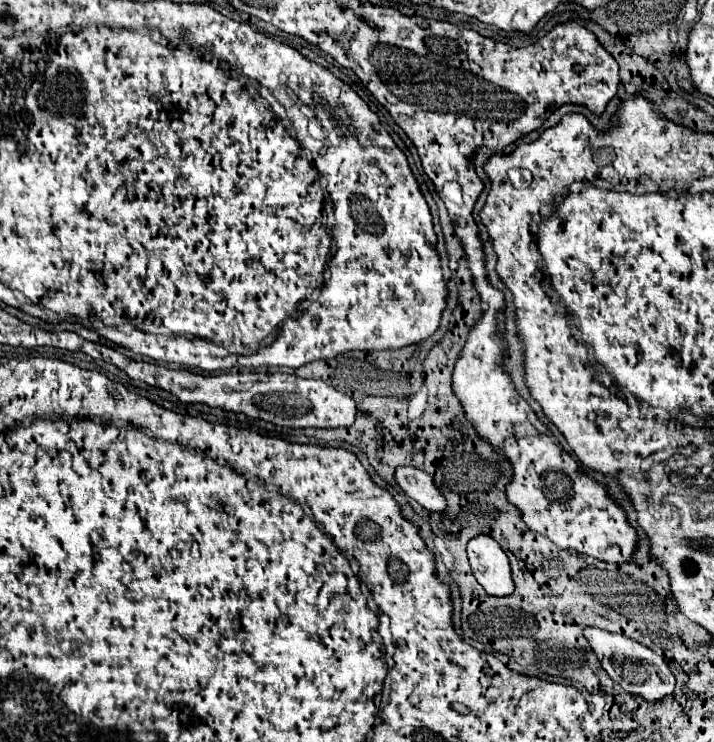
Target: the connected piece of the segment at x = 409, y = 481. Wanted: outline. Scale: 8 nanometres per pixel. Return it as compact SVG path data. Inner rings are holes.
M402 466L396 470L396 480L402 486L402 490L416 502L420 502L430 512L444 512L446 510L446 498L436 488L434 478L414 466Z

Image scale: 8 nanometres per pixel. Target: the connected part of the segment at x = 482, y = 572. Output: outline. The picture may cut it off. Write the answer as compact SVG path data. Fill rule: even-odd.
M476 536L468 542L468 560L476 580L490 596L508 596L514 592L510 560L500 544L490 536Z

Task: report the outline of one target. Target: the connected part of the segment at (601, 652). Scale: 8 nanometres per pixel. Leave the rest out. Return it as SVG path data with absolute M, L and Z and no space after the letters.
M588 628L588 630L584 630L584 636L588 638L592 650L600 658L602 668L608 672L608 676L614 682L618 682L626 692L630 692L634 696L642 696L650 704L660 704L662 698L666 698L674 692L676 678L670 672L668 664L664 662L662 656L658 656L644 644L640 644L632 638L626 638L622 634L612 634L612 632L606 632L600 628Z

